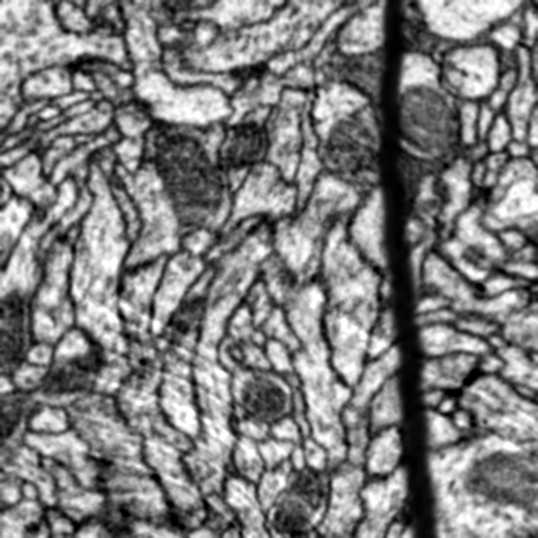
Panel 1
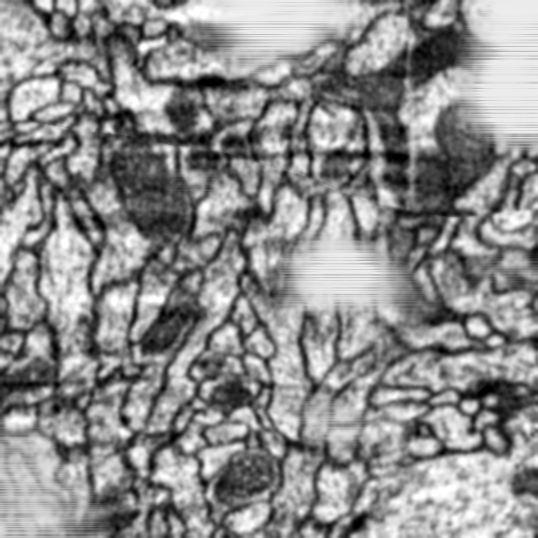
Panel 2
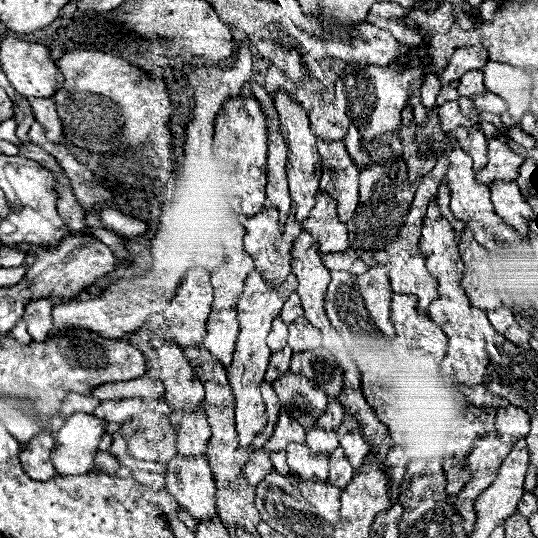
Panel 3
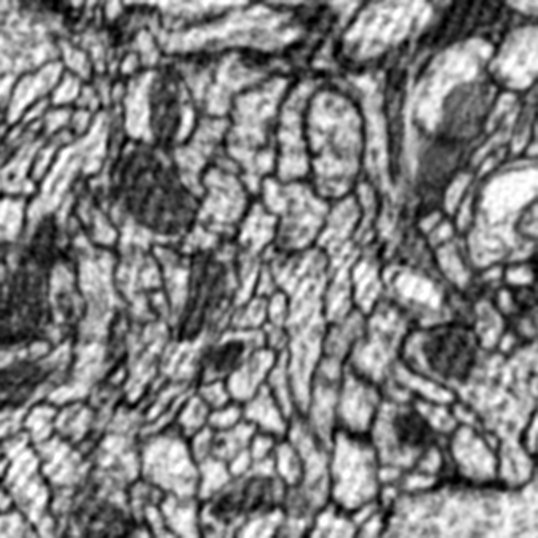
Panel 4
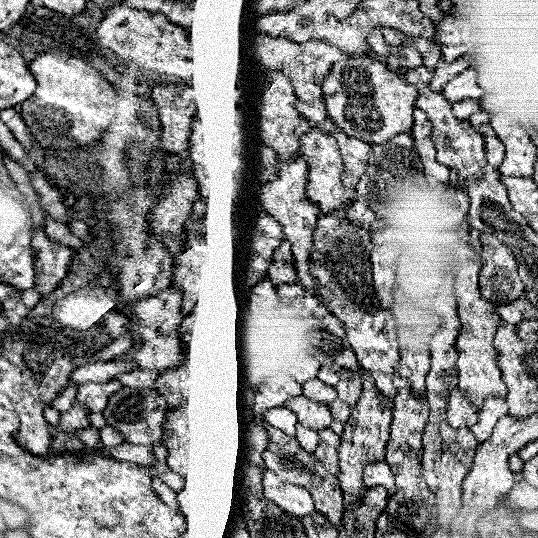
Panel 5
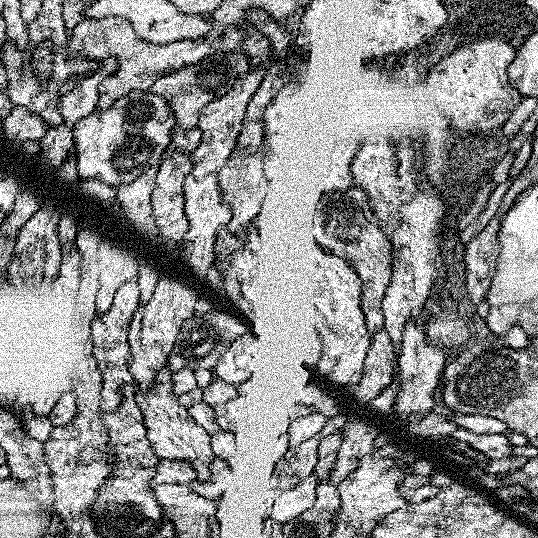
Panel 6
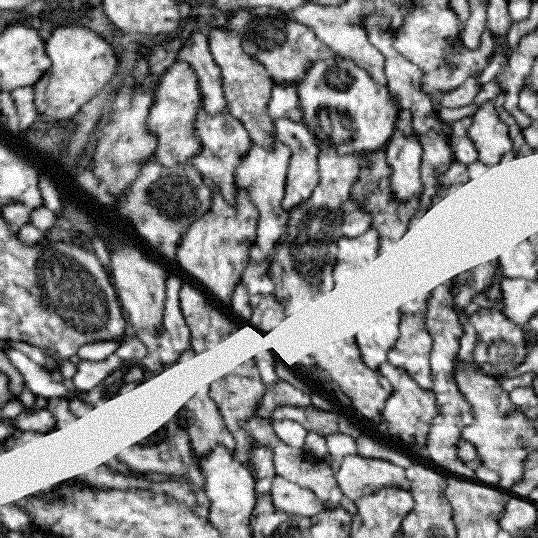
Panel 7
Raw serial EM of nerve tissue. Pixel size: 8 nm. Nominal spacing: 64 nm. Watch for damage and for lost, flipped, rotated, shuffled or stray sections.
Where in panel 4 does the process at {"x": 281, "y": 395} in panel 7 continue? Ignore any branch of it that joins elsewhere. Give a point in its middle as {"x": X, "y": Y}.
{"x": 261, "y": 408}

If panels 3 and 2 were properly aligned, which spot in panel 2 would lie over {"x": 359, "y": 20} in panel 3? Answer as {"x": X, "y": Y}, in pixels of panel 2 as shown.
{"x": 181, "y": 37}

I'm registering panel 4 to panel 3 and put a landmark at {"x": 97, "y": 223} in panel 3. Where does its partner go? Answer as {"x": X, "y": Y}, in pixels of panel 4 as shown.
{"x": 447, "y": 228}

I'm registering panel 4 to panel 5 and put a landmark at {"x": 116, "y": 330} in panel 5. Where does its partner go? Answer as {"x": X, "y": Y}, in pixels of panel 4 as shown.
{"x": 419, "y": 340}

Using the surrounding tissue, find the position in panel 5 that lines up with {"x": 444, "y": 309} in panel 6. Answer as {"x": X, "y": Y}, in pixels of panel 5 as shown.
{"x": 89, "y": 292}

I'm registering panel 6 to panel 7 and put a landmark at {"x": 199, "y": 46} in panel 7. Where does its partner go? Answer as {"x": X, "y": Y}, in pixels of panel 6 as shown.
{"x": 276, "y": 70}

